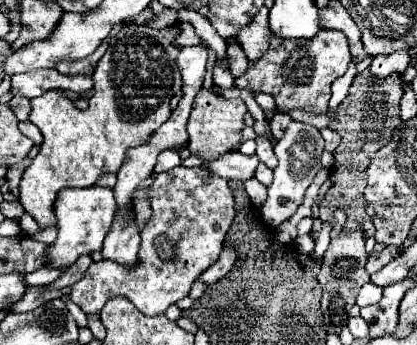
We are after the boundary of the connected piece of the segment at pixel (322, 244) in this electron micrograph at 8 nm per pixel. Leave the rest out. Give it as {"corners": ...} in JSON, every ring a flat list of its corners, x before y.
{"corners":[[324,221,324,223,322,223,322,229,320,229,320,233,318,233,318,239,316,239,316,249,314,249,314,255,316,255,318,259,322,259,324,251,328,249,330,233,332,233,332,225,330,225,328,221]]}

